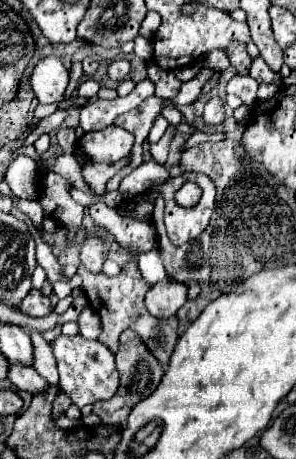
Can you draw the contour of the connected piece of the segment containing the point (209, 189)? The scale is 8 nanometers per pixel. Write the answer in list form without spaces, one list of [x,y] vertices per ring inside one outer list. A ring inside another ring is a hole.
[[[186,172],[181,175],[181,177],[175,177],[175,179],[171,177],[171,179],[167,179],[167,181],[161,183],[161,185],[153,185],[153,187],[149,187],[141,197],[157,199],[159,195],[163,195],[163,199],[165,199],[165,227],[167,227],[169,241],[171,241],[175,247],[181,247],[183,243],[193,241],[197,235],[201,235],[201,231],[205,231],[205,227],[209,225],[209,219],[211,219],[213,207],[215,207],[215,185],[211,183],[209,177],[201,173]],[[185,181],[197,183],[197,185],[201,187],[201,191],[203,191],[199,203],[193,205],[193,207],[181,207],[181,205],[177,205],[177,201],[175,201],[175,193],[181,189],[181,185],[183,185]]]

